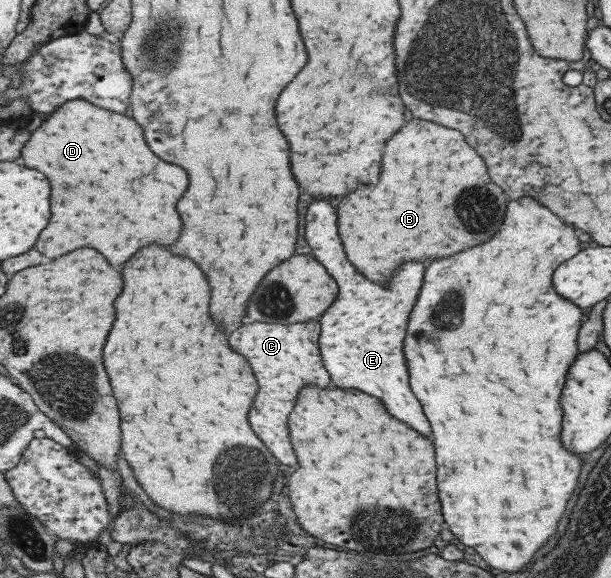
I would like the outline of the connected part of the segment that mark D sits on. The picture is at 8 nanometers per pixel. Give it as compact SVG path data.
M72 100L68 103L61 105L55 112L49 115L50 119L42 122L42 127L32 135L30 143L26 145L22 157L26 161L26 165L30 169L38 169L42 173L46 173L46 177L52 181L52 225L48 225L48 229L40 235L40 241L36 245L36 249L52 259L56 257L62 257L74 249L80 249L80 247L94 247L94 249L100 249L100 253L104 253L108 257L108 261L112 261L112 265L124 265L134 253L138 253L142 247L150 245L150 243L160 243L160 245L172 245L178 241L180 237L180 231L182 231L182 219L180 219L180 213L176 211L176 205L178 201L182 199L182 195L186 193L188 185L190 185L190 179L188 179L188 173L186 169L182 167L176 167L172 163L166 163L162 161L158 155L152 153L152 149L148 147L146 139L144 139L144 129L142 125L138 125L132 117L126 117L122 113L117 111L108 111L108 109L102 109L98 105L94 105L91 101L86 100Z

